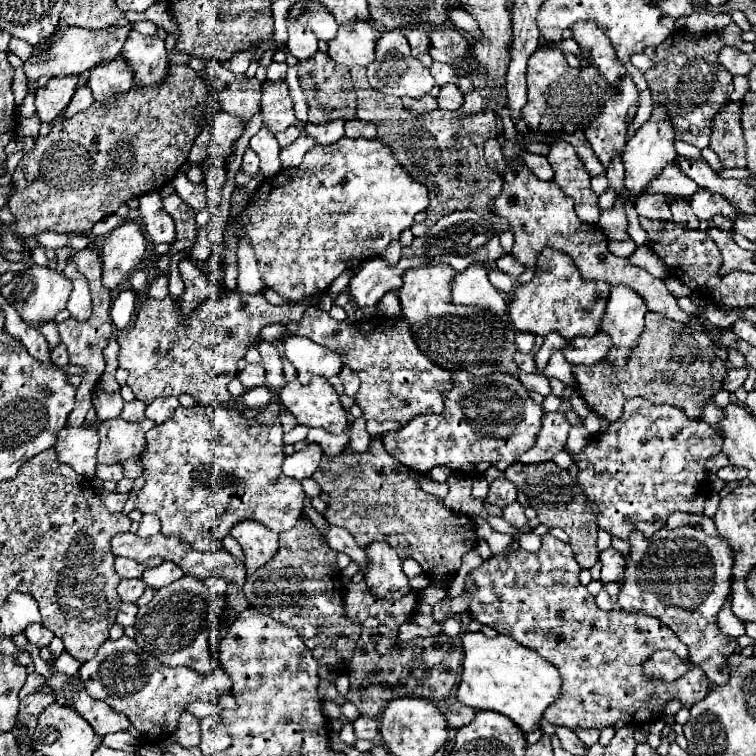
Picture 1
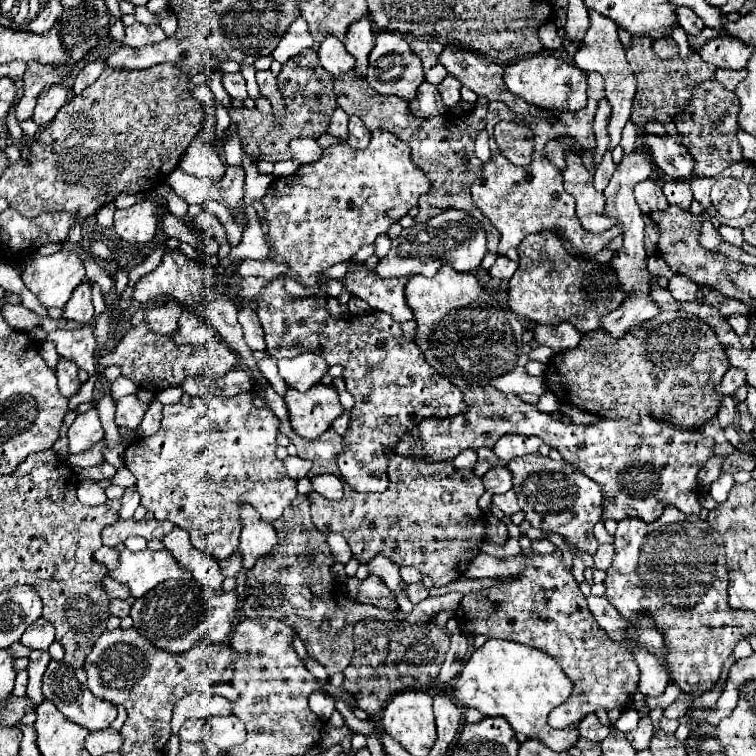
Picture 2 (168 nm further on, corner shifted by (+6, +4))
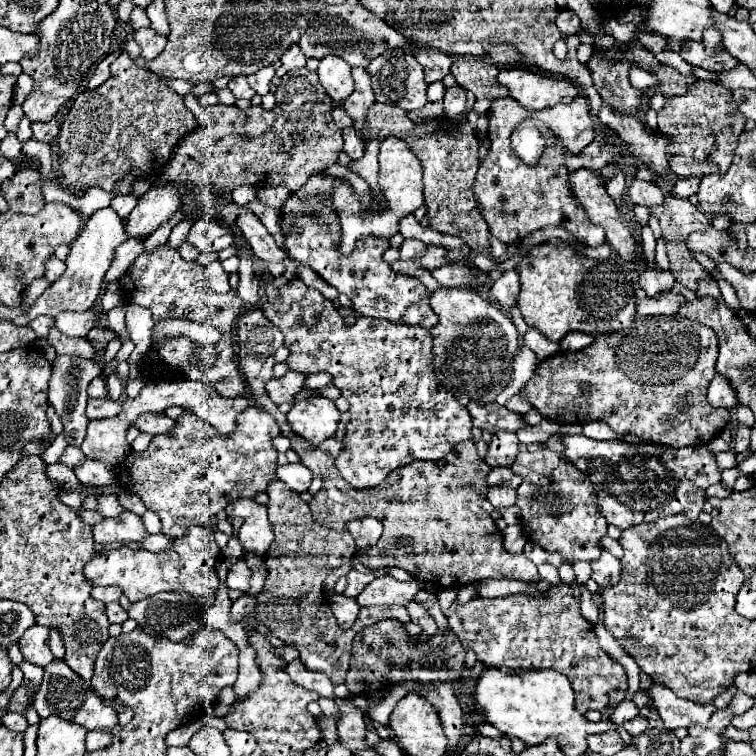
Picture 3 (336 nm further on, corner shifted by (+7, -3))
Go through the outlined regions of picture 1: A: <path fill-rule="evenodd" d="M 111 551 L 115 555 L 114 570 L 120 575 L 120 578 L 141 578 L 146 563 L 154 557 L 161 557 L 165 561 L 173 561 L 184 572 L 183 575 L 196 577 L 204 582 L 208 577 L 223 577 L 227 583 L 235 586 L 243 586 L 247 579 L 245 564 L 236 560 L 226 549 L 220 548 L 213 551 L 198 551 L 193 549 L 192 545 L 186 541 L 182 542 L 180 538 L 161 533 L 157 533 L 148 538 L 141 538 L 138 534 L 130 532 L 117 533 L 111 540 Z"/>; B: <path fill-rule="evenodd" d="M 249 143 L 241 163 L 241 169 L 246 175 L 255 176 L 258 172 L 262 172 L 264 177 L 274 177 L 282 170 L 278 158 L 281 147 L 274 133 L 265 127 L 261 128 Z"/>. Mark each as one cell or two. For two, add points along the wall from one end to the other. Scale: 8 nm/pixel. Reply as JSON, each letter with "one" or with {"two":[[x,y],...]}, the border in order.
{"A":{"two":[[115,558],[129,557],[143,566]]},"B":{"two":[[249,145],[258,157],[259,171]]}}

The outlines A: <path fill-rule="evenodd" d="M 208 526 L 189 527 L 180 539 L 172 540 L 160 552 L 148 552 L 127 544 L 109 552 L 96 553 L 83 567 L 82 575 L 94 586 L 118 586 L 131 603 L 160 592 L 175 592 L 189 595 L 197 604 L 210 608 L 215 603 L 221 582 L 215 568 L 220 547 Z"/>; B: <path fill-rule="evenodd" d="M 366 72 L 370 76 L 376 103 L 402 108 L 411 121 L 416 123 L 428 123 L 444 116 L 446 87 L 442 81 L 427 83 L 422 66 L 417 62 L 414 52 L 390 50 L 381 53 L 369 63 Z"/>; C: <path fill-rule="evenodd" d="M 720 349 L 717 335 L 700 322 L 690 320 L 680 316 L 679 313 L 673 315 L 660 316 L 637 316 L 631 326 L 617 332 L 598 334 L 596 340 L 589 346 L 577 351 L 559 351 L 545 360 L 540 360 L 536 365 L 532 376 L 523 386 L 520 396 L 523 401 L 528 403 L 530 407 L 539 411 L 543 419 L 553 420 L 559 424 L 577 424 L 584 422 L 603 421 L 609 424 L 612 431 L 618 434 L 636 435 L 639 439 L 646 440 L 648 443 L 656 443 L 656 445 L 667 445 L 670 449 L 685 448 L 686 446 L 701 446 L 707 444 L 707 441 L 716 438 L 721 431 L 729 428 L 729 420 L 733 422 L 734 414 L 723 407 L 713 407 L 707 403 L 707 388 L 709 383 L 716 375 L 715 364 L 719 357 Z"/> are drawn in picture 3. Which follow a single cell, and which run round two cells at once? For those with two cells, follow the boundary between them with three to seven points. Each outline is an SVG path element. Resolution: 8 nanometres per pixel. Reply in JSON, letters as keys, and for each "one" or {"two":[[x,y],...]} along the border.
{"A":"one","B":{"two":[[428,83],[425,90],[425,103],[421,107],[407,113]]},"C":"one"}

